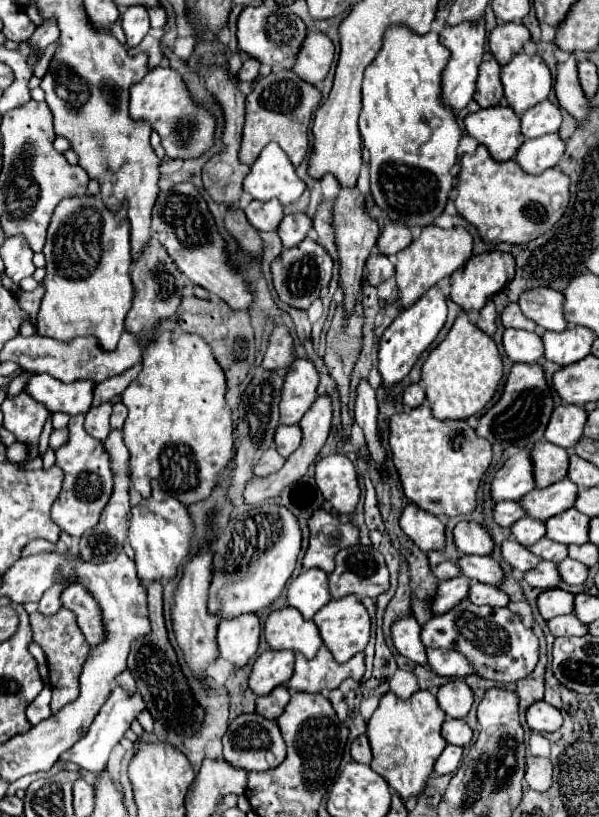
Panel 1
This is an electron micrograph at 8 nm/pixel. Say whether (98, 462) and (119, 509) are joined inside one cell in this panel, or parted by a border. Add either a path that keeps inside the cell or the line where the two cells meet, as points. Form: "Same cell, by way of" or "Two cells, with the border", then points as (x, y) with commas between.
Two cells, with the border (97, 525), (102, 511), (106, 508), (107, 502), (110, 501), (111, 494), (114, 492), (114, 476), (111, 461), (106, 448), (103, 448), (103, 442)

